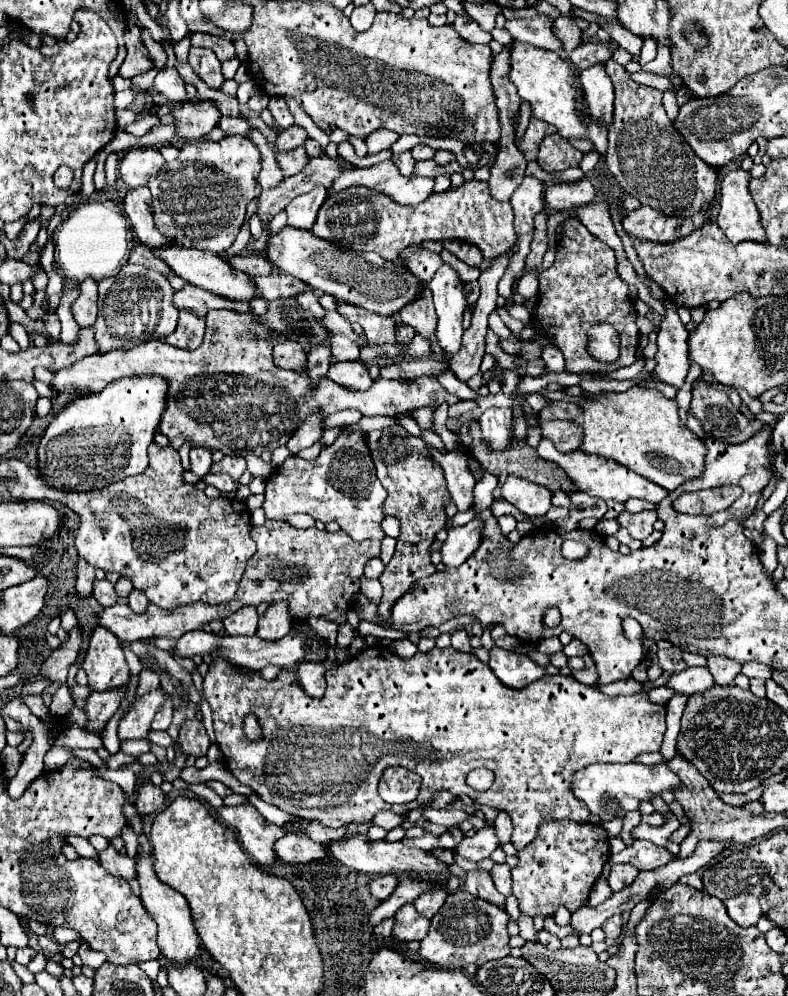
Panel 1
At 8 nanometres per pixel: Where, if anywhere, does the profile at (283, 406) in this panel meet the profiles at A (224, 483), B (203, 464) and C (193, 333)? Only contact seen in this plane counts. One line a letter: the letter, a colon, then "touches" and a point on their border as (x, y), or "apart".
A: apart
B: touches (203, 446)
C: touches (187, 349)

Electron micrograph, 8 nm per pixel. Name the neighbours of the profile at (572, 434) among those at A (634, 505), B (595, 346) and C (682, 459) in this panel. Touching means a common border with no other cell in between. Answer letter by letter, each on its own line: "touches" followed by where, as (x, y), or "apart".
A: apart
B: apart
C: touches (582, 435)

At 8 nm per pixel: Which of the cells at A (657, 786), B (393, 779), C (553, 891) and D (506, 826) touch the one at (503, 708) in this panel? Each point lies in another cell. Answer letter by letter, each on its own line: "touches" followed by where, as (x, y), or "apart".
A: touches (582, 769)
B: touches (408, 770)
C: touches (551, 820)
D: touches (511, 821)

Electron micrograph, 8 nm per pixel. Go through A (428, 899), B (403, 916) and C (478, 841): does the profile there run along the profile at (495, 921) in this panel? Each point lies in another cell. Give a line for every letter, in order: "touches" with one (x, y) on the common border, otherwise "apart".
A: touches (440, 907)
B: touches (428, 930)
C: apart

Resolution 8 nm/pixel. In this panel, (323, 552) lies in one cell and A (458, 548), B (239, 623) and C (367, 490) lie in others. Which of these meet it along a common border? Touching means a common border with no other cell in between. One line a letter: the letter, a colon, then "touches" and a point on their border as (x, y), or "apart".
A: apart
B: touches (242, 607)
C: touches (357, 540)

